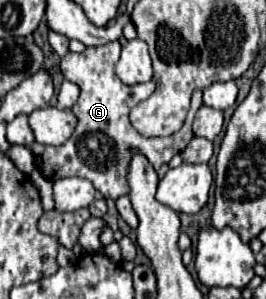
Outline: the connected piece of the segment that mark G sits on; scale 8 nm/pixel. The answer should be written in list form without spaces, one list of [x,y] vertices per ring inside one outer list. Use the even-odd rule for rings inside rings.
[[[106,43],[100,47],[88,47],[82,53],[72,53],[68,51],[62,61],[60,61],[60,71],[64,79],[76,83],[80,87],[80,99],[72,107],[78,125],[72,133],[72,137],[60,145],[60,147],[50,147],[50,145],[38,145],[32,143],[30,151],[36,159],[36,167],[42,171],[42,175],[50,181],[62,179],[62,177],[84,177],[92,181],[92,185],[106,197],[106,199],[118,199],[120,195],[128,193],[126,187],[126,151],[128,147],[136,147],[142,151],[158,169],[162,163],[168,163],[178,151],[182,151],[188,141],[194,137],[192,133],[192,119],[196,111],[202,107],[202,91],[196,89],[192,93],[192,107],[188,113],[188,119],[184,121],[182,129],[172,135],[172,137],[154,137],[146,139],[142,137],[128,119],[128,113],[138,101],[146,99],[154,91],[154,81],[150,83],[140,83],[140,85],[124,85],[116,73],[114,67],[120,57],[120,43]]]

